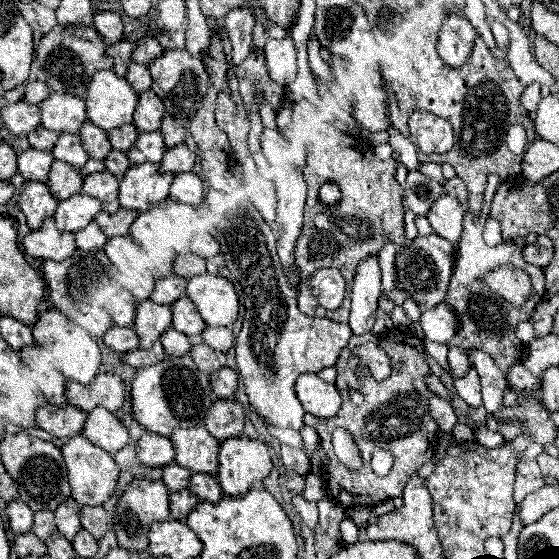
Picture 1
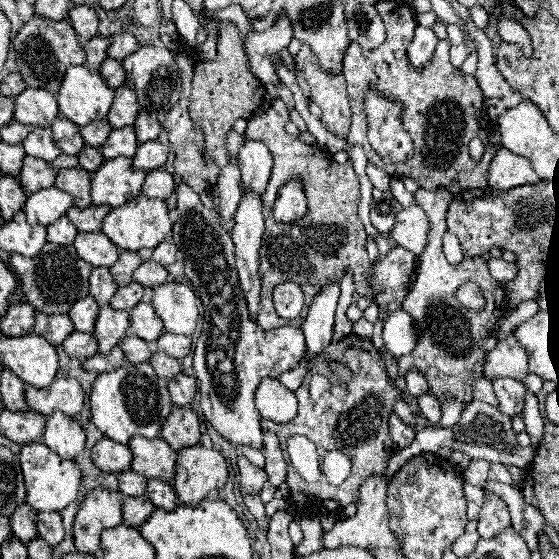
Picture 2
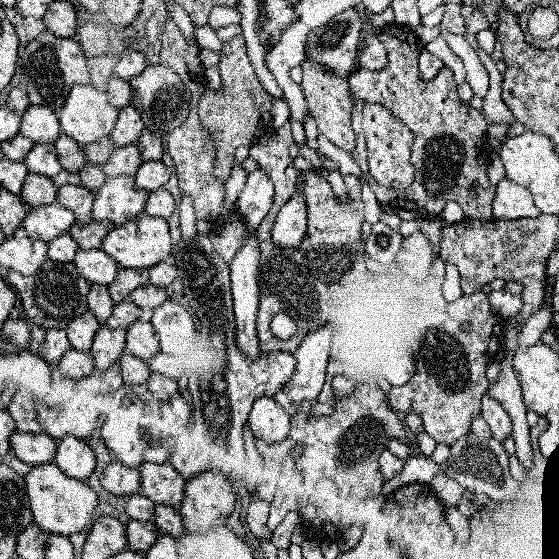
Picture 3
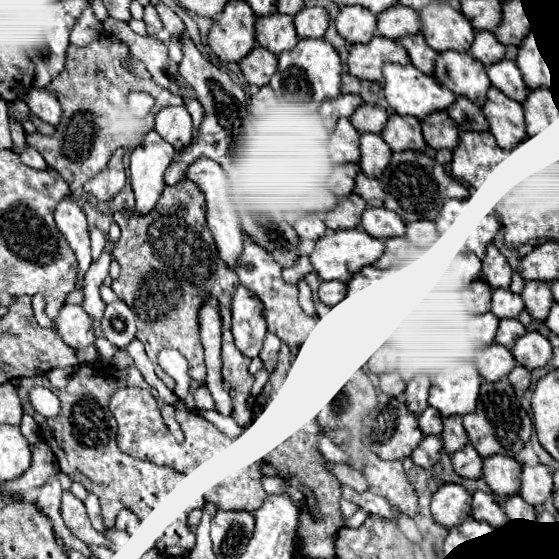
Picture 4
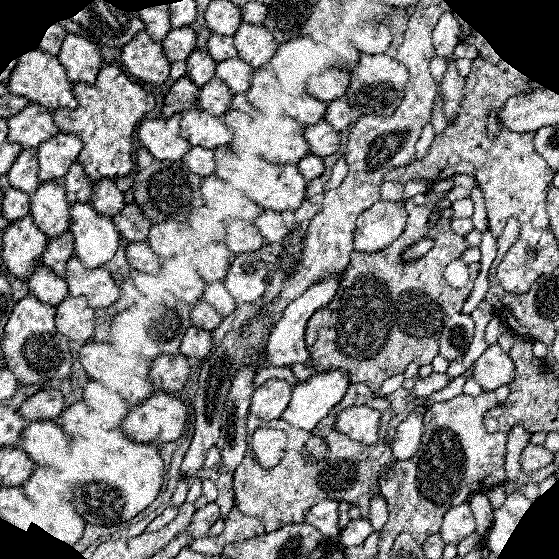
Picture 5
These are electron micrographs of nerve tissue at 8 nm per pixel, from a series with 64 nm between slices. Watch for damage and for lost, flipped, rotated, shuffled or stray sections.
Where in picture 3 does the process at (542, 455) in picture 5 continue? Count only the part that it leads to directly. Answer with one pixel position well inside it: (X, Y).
(506, 305)

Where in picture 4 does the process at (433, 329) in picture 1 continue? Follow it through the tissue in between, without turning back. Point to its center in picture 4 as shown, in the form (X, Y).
(69, 219)

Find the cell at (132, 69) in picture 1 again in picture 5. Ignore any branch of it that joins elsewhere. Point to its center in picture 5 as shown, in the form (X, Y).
(345, 56)

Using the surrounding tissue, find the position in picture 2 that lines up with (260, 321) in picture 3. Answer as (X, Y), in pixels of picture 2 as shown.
(265, 298)

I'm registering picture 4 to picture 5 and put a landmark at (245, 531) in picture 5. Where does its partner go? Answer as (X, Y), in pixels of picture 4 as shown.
(81, 28)

